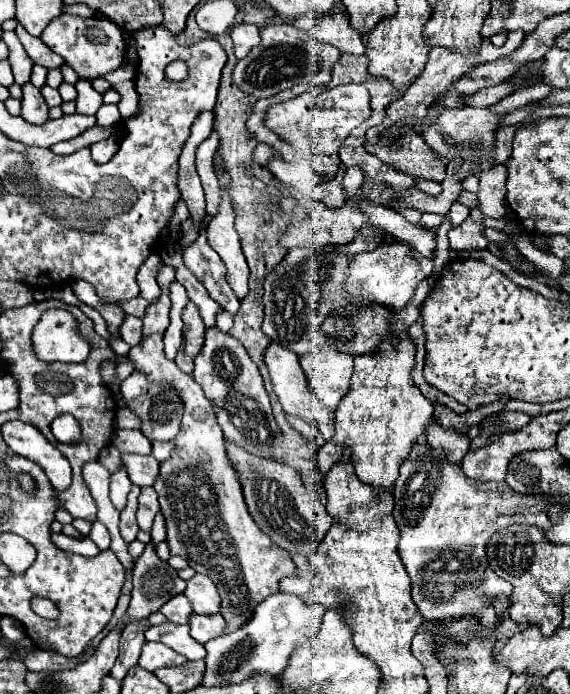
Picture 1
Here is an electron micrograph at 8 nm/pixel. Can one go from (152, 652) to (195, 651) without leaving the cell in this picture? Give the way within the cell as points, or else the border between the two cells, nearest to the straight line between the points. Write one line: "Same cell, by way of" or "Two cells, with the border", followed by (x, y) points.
Two cells, with the border (147, 641), (161, 642), (172, 648), (174, 652), (184, 656), (187, 661)

